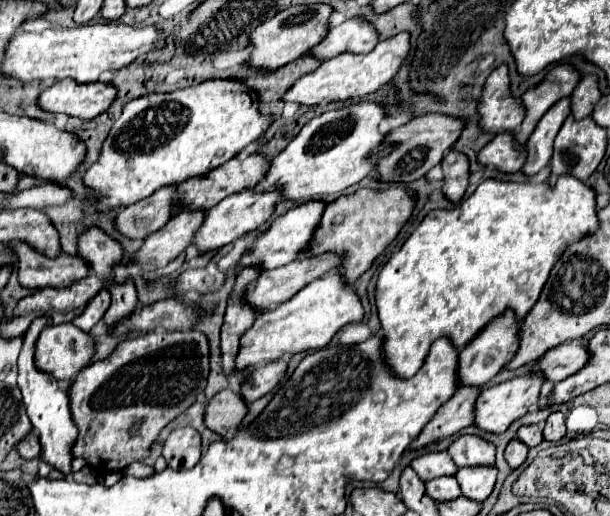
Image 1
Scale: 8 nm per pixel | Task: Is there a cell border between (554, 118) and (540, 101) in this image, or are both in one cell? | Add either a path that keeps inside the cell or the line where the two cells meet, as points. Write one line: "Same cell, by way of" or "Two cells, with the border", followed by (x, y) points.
Two cells, with the border (525, 147), (526, 142), (535, 130), (536, 124), (544, 117), (544, 114), (562, 98), (570, 97)

